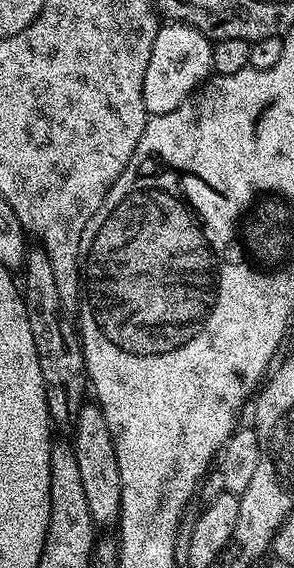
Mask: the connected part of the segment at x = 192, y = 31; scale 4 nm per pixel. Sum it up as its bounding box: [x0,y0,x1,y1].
[144,21,212,115]

